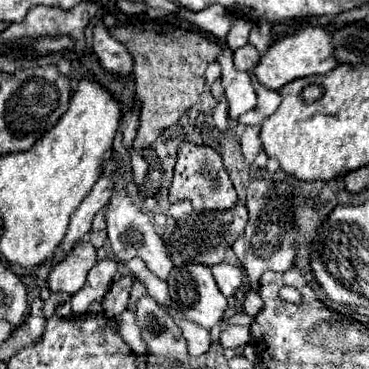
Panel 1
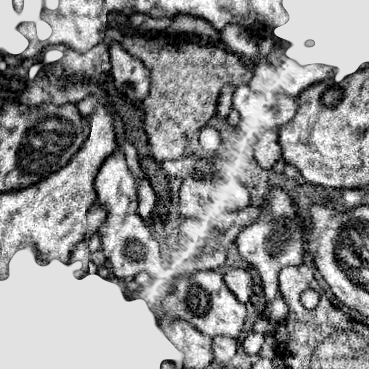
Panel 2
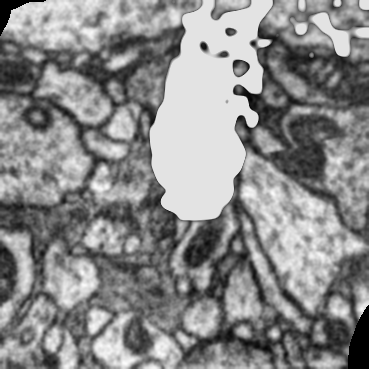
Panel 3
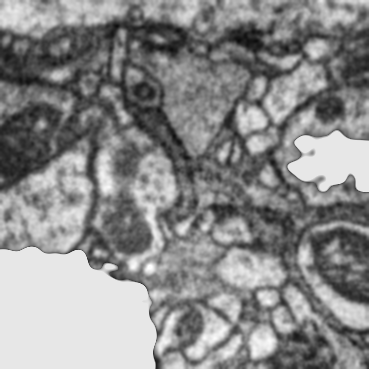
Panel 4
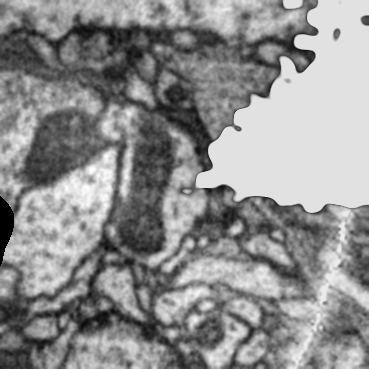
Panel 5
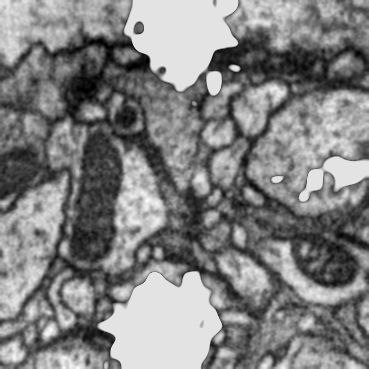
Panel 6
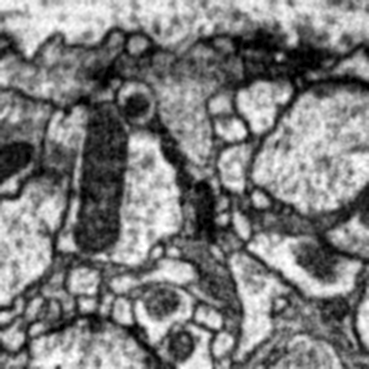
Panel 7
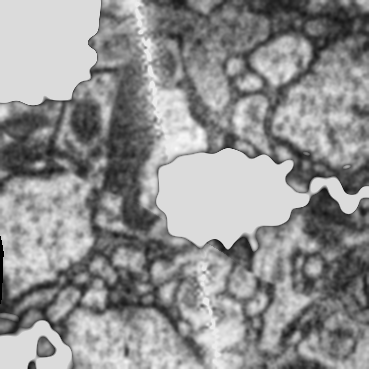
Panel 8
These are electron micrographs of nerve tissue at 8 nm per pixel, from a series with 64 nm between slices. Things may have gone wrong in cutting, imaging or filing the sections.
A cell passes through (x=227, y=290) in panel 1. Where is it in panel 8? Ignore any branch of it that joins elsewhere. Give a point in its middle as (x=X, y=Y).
(x=244, y=282)

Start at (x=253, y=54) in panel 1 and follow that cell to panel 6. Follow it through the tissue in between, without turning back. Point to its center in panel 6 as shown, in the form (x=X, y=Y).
(x=217, y=105)

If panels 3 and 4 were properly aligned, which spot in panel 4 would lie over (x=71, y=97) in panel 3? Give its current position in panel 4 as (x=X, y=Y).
(x=301, y=90)

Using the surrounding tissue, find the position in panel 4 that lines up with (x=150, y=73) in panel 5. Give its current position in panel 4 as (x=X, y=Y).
(x=122, y=71)

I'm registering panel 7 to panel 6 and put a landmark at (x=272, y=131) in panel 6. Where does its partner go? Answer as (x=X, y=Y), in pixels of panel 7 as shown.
(x=280, y=130)

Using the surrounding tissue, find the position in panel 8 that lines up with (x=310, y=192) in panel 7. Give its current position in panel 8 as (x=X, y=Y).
(x=337, y=148)

